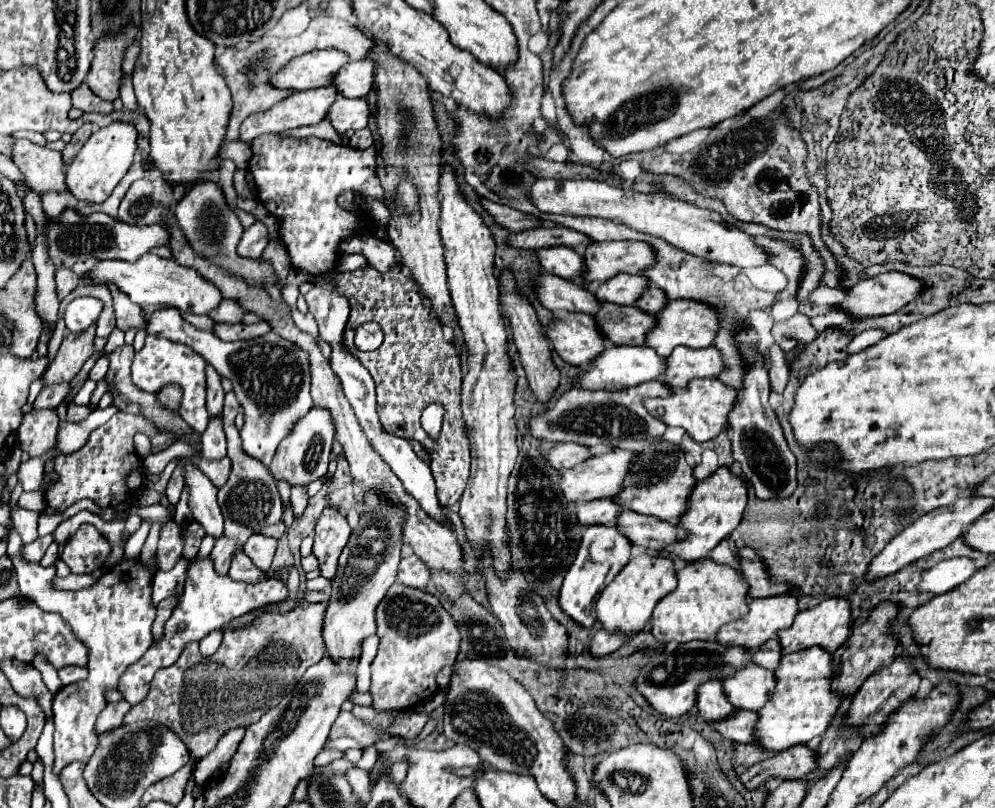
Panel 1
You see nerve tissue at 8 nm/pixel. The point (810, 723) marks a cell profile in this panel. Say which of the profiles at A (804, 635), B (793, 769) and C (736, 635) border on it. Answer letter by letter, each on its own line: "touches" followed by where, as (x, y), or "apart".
A: touches (808, 648)
B: touches (790, 748)
C: apart

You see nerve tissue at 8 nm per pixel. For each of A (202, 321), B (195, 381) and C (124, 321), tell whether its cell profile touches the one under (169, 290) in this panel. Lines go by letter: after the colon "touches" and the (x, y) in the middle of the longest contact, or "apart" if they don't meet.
A: touches (192, 312)
B: apart
C: touches (128, 297)

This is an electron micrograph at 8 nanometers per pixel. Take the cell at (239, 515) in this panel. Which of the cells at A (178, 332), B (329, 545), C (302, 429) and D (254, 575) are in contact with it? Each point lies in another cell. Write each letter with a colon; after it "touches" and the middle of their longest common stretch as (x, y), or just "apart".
A: touches (248, 455)
B: apart
C: touches (272, 477)
D: touches (232, 559)

